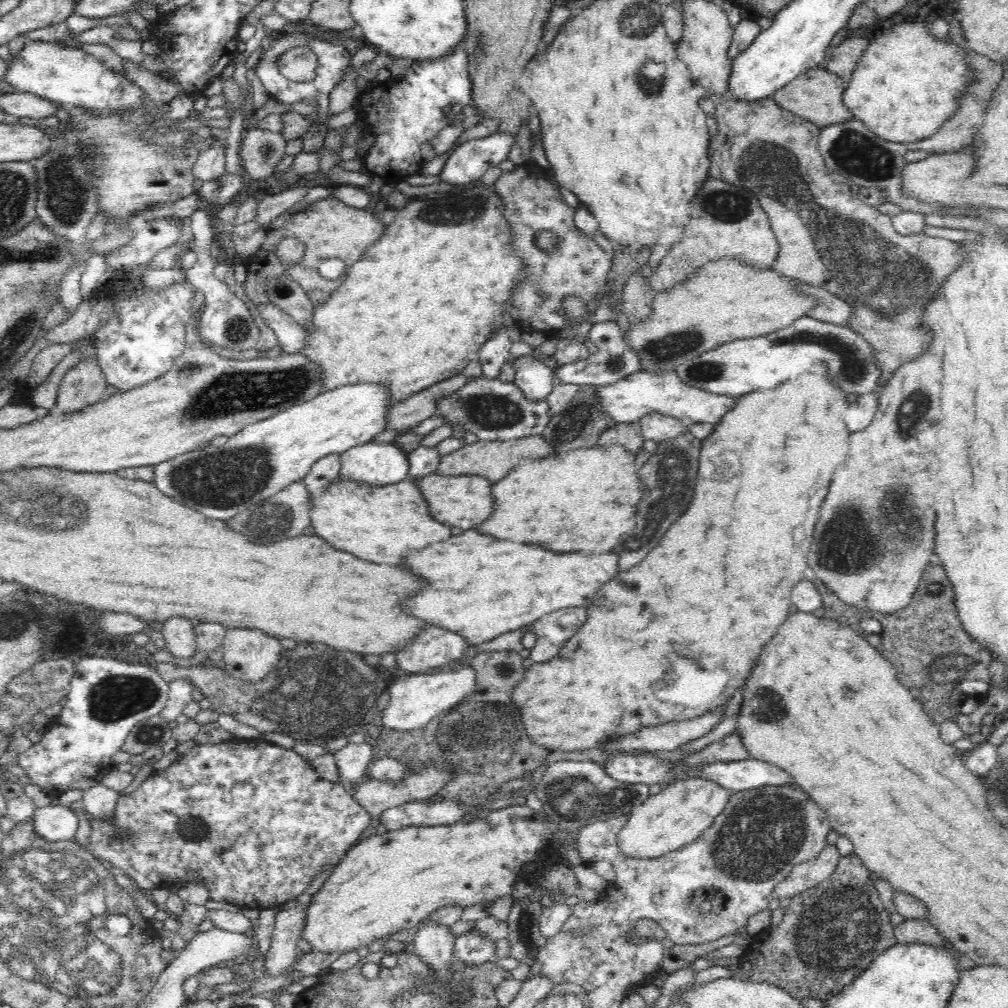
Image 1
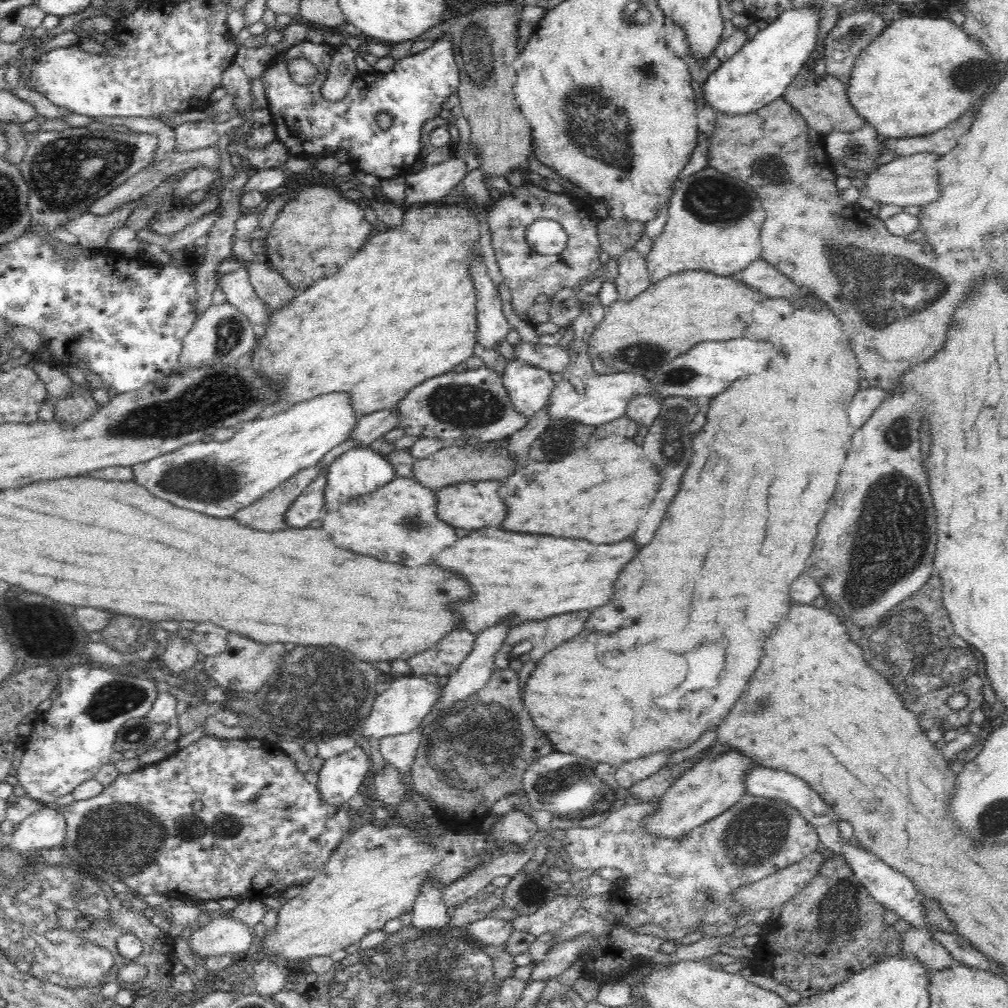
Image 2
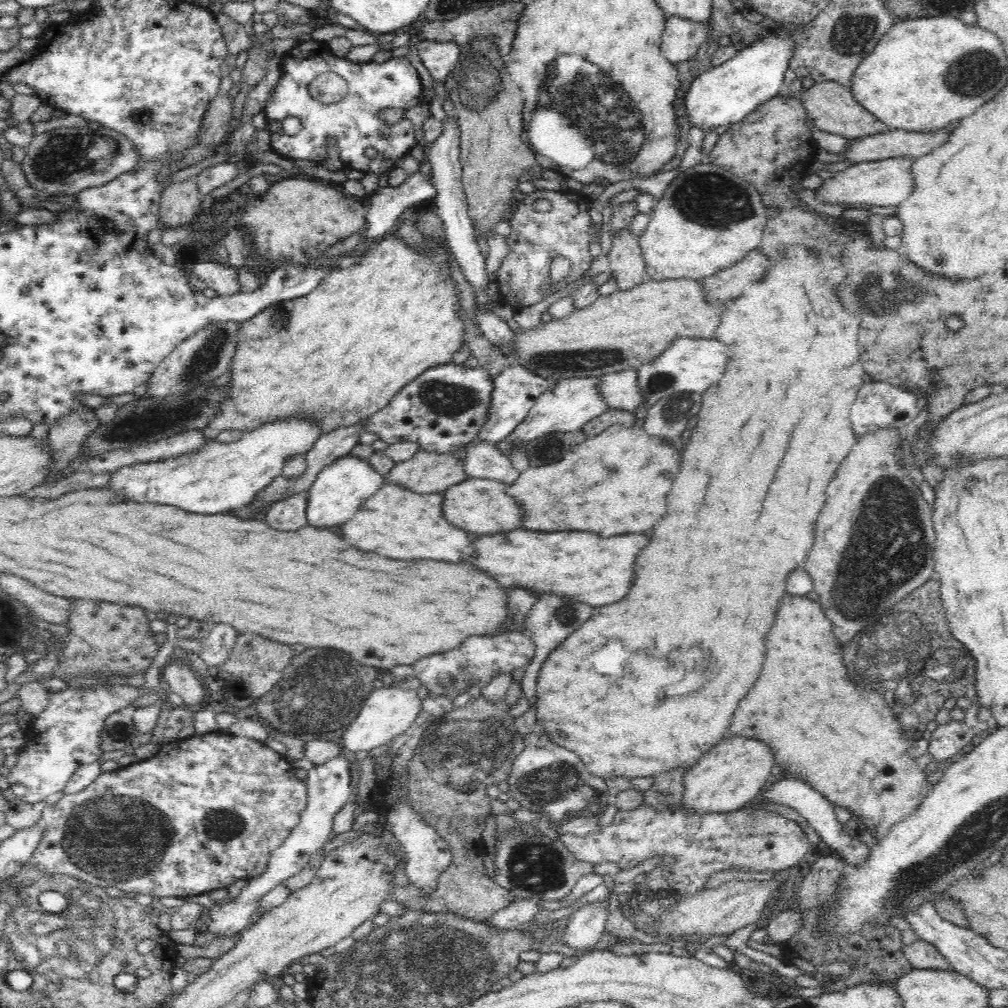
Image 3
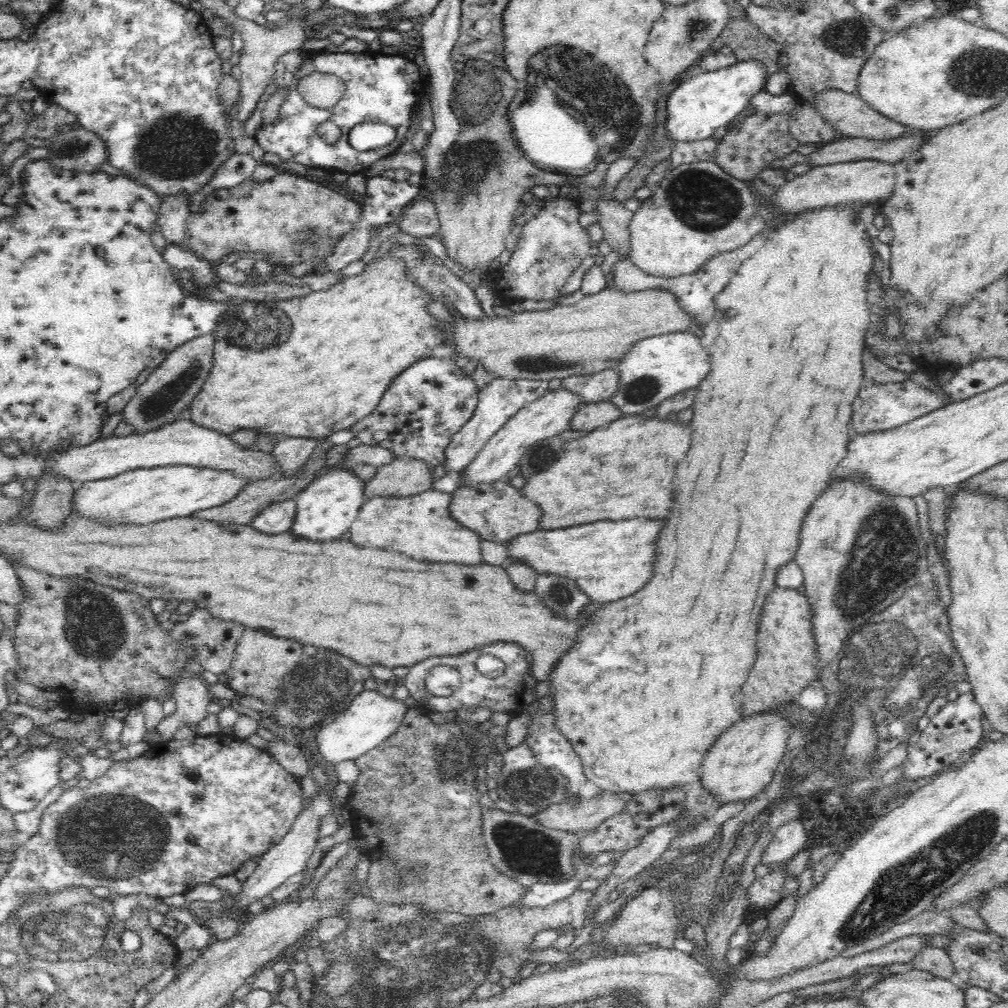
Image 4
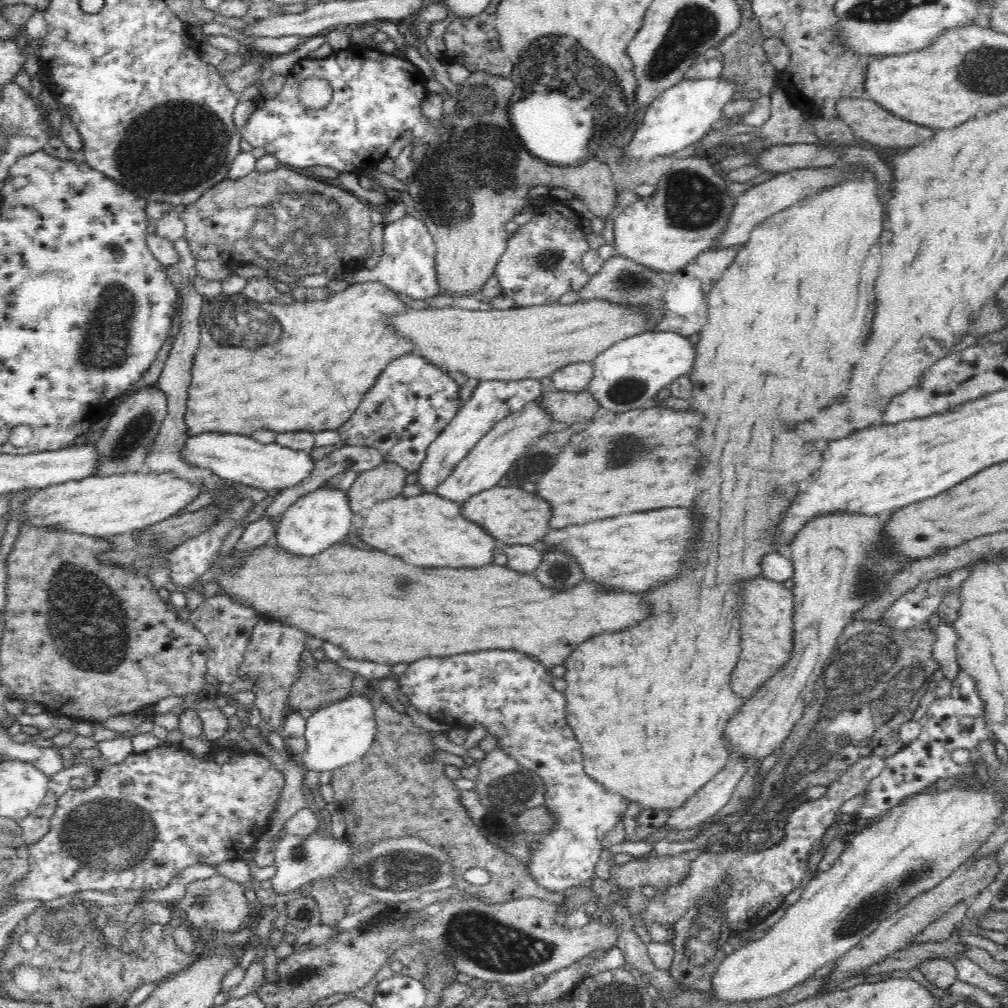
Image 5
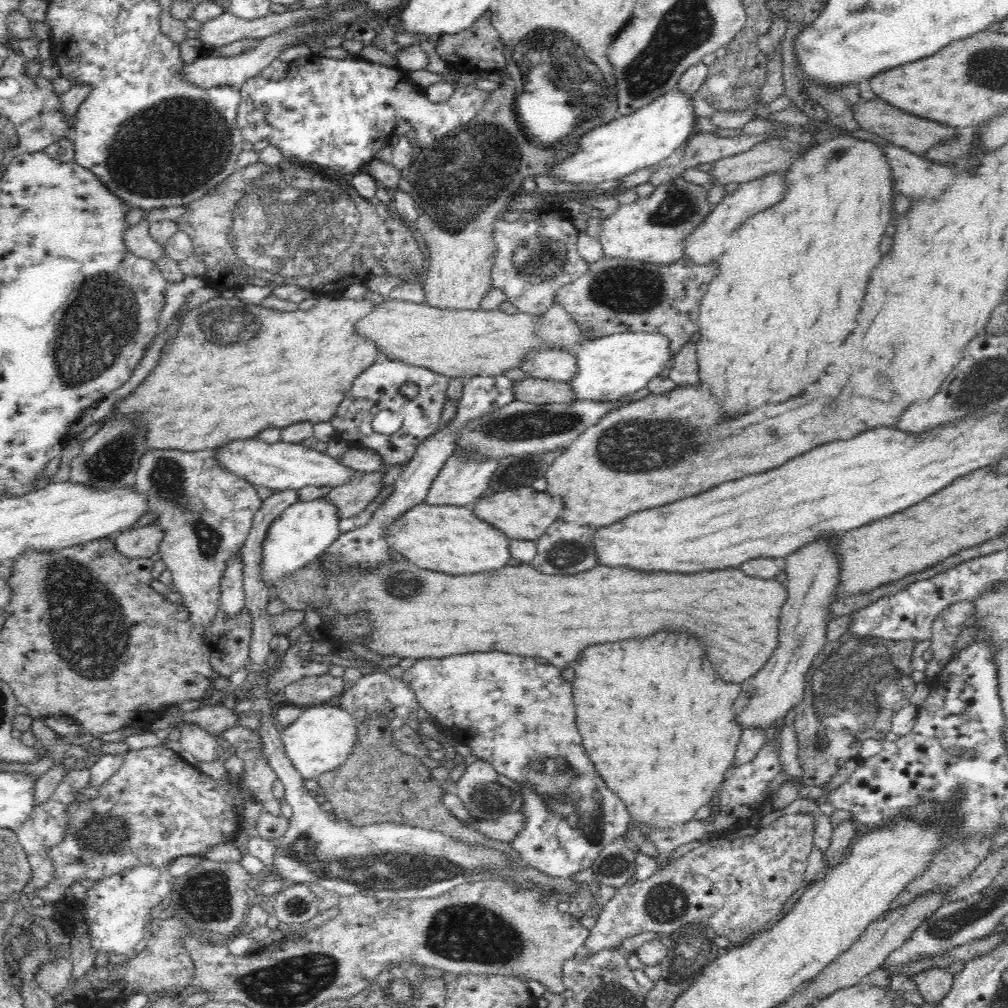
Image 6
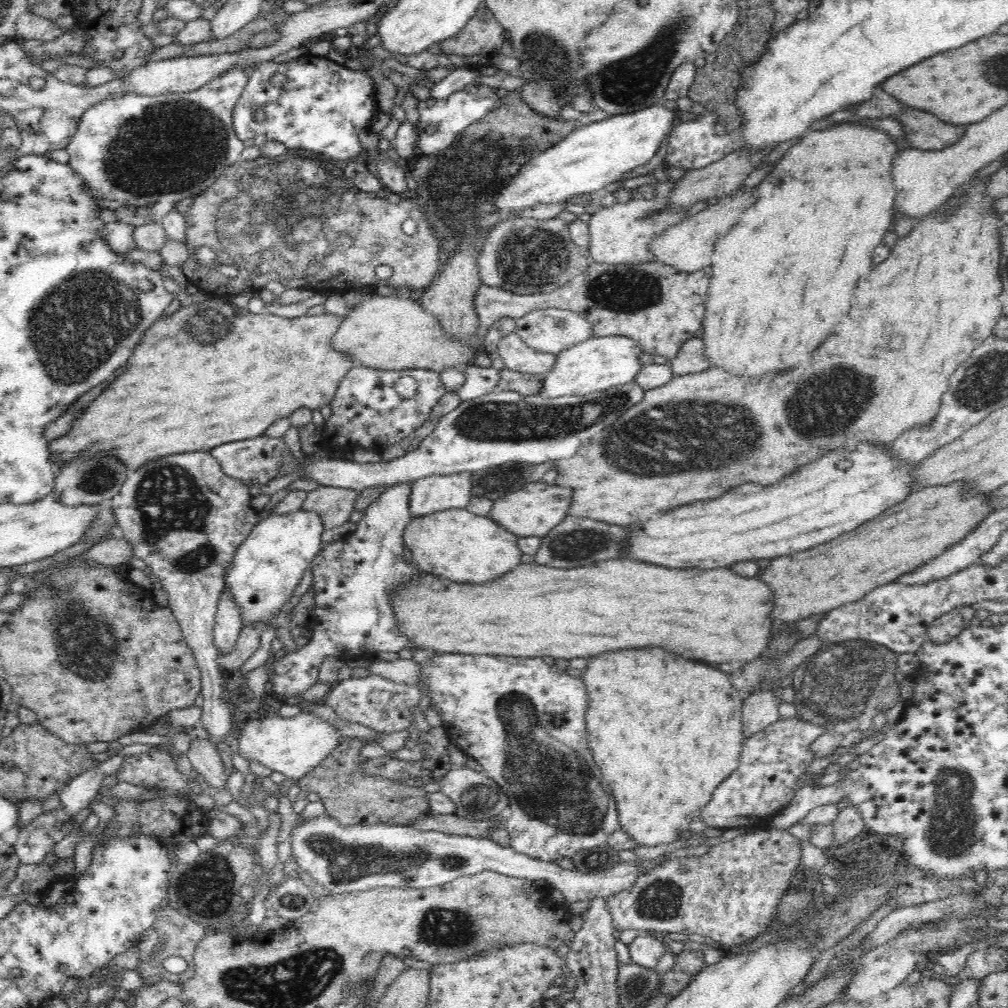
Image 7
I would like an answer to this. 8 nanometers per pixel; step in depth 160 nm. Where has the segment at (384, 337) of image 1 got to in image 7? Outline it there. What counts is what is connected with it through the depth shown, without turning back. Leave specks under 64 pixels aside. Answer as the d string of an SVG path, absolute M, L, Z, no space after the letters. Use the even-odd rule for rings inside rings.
M225 296L200 297L175 314L156 320L146 330L142 342L134 348L124 366L124 372L86 406L86 412L73 420L68 434L50 441L49 464L57 464L57 470L61 470L74 458L110 454L124 462L131 472L162 456L208 451L218 445L262 436L276 418L290 416L300 406L326 411L340 381L356 367L354 359L331 347L344 318L346 315L324 313L284 319L264 311L252 314L246 307L226 303Z

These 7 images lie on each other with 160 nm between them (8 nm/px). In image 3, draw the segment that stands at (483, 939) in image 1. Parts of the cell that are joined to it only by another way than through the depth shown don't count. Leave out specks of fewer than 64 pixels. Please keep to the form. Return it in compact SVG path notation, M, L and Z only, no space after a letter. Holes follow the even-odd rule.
M536 897L516 898L487 922L499 930L516 930L520 926L528 926L541 910L540 904L542 901Z

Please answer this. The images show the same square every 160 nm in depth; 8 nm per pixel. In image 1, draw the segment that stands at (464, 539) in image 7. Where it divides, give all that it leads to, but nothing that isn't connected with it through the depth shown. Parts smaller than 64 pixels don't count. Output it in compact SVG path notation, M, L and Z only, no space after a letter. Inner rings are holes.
M410 476L382 486L337 477L311 503L311 525L316 535L338 550L376 564L400 564L408 552L422 550L452 536L446 524L432 518L428 501Z

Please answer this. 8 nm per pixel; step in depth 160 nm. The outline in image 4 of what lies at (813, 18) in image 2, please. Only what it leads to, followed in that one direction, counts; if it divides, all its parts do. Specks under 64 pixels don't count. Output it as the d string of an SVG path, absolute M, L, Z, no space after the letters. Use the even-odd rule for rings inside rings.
M744 60L720 70L704 72L678 83L667 93L665 102L667 138L673 142L704 140L717 128L728 123L744 110L758 92L766 91L766 67L757 60Z

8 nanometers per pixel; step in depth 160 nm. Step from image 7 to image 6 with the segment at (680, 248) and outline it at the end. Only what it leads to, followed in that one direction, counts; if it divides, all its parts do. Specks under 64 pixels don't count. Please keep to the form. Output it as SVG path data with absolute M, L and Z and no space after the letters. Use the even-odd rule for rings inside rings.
M770 173L769 175L740 183L736 190L715 204L710 214L688 236L685 236L683 254L696 264L708 264L716 261L718 252L722 250L724 242L735 228L738 228L746 218L770 208L778 200L782 200L786 186L784 186L783 173Z

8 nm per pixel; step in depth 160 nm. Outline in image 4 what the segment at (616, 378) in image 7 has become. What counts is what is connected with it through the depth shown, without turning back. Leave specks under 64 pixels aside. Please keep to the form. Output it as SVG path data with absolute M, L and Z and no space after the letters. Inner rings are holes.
M690 332L650 336L635 342L629 351L614 369L620 374L618 388L610 400L626 415L640 415L676 393L696 388L710 372L708 352Z

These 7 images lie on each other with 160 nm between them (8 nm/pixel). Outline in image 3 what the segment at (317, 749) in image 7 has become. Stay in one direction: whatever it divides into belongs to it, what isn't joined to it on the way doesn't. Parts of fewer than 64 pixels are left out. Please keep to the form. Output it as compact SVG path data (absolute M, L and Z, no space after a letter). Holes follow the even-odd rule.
M391 685L379 689L373 688L366 700L363 702L359 713L353 718L353 721L344 728L341 734L340 745L347 755L354 755L356 752L380 752L384 746L388 745L390 740L406 732L416 717L421 712L422 699L414 689L400 689Z

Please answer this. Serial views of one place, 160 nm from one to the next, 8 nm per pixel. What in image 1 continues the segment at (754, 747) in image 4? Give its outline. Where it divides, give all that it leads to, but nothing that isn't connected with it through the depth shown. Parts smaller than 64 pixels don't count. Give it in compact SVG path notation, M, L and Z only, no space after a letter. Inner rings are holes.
M686 777L686 780L676 781L630 812L627 824L617 837L620 849L627 856L641 860L662 858L664 854L680 850L711 828L726 809L730 798L731 794L726 788L721 788L706 777Z

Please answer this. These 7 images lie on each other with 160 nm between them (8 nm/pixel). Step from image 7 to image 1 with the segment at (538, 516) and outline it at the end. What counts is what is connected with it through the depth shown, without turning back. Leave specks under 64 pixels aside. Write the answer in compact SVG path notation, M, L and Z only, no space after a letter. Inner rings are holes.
M432 473L424 478L416 479L416 485L420 487L422 495L428 501L430 514L442 522L442 524L450 524L450 526L458 526L458 528L474 528L478 524L482 524L484 520L488 520L494 512L494 497L492 497L493 482L486 477L478 475L462 476L440 476Z

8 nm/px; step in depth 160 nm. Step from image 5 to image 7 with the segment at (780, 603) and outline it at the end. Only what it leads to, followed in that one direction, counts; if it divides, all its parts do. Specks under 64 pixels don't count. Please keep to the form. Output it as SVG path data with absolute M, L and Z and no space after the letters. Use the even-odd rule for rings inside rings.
M622 557L621 559L605 560L600 563L594 563L586 567L573 568L550 568L542 566L536 562L520 563L514 571L508 572L506 576L492 582L492 584L454 584L450 580L442 580L438 576L424 576L418 582L412 582L406 588L400 588L394 598L394 612L398 616L398 624L402 628L402 632L408 636L410 640L410 648L432 648L436 652L466 652L473 655L474 652L488 652L490 656L516 656L522 658L552 656L552 658L564 658L564 660L572 660L572 658L584 658L584 656L598 656L602 652L614 652L614 650L630 650L630 648L664 648L668 652L680 654L684 658L696 658L702 660L710 666L714 666L716 670L722 672L732 672L740 668L745 662L752 660L764 654L769 648L770 640L772 640L771 624L775 621L771 616L774 608L774 595L771 593L770 587L761 580L755 577L742 577L729 570L729 568L710 568L703 570L702 568L667 568L659 566L656 563L647 563L644 561Z

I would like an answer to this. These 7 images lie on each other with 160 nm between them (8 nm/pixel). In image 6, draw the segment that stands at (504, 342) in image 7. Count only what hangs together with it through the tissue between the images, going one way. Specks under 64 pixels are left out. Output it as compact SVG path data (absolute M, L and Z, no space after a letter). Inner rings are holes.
M546 349L532 352L521 370L537 379L570 382L578 375L578 365L569 350Z

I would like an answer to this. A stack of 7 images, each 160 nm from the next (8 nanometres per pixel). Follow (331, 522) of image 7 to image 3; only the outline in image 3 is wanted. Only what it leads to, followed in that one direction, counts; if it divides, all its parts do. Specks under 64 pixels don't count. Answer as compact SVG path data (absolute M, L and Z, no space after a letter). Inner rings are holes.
M419 450L412 458L397 462L384 479L420 494L442 493L468 479L464 465L465 460L460 461L455 453Z

